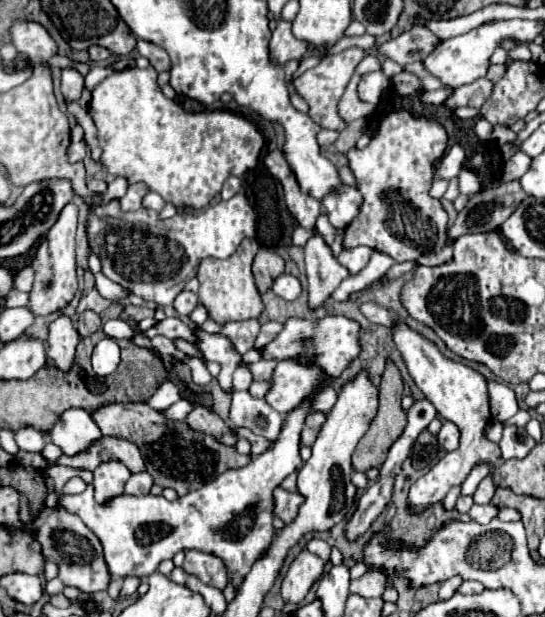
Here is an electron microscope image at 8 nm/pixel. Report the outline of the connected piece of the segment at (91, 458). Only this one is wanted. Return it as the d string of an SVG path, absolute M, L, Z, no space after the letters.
M103 437L101 441L91 445L87 451L83 451L75 457L63 455L57 463L95 471L95 467L99 467L105 461L113 461L113 459L121 461L131 473L145 471L145 461L143 461L137 445L131 441L125 441L125 439L117 439L117 437Z

